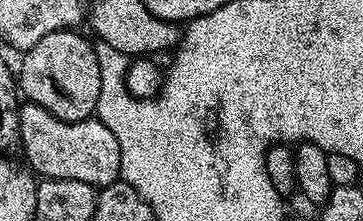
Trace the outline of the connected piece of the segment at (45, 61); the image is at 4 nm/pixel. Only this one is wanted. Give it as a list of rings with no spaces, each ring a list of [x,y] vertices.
[[[79,30],[45,34],[45,38],[37,42],[37,46],[26,49],[22,56],[23,65],[17,68],[17,88],[28,101],[49,110],[49,114],[65,122],[81,122],[95,116],[97,98],[101,98],[101,66],[97,62],[95,44],[87,41]]]

